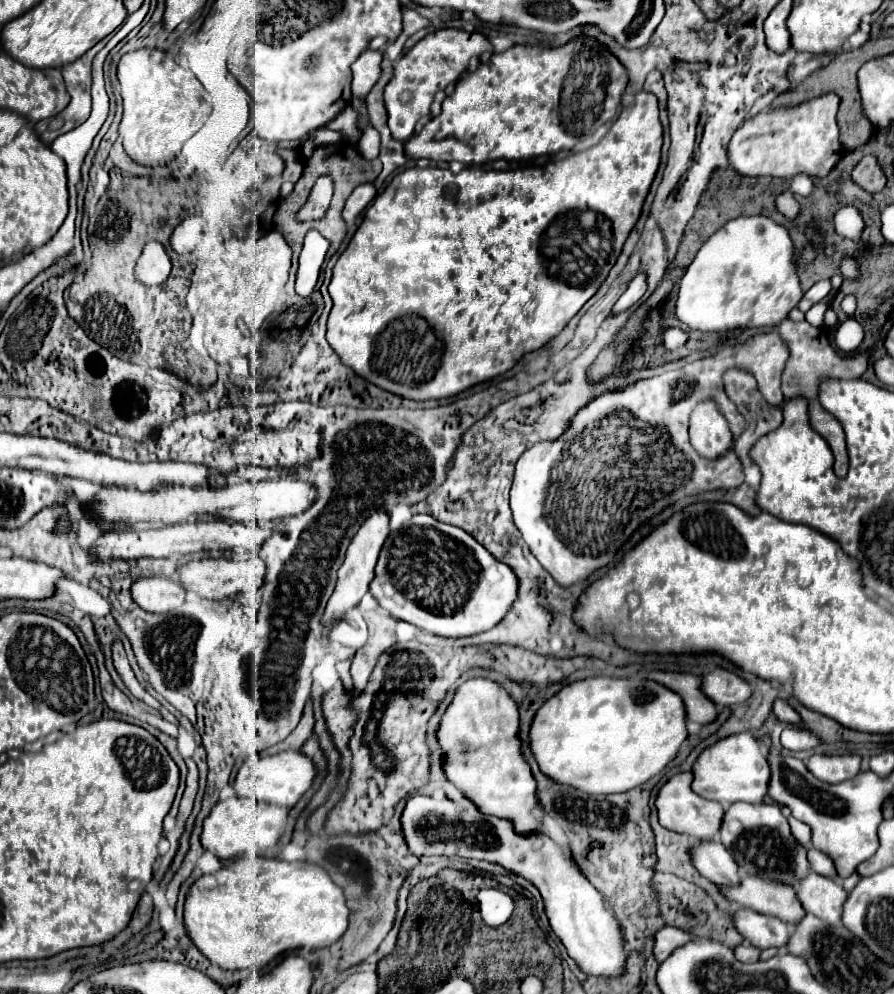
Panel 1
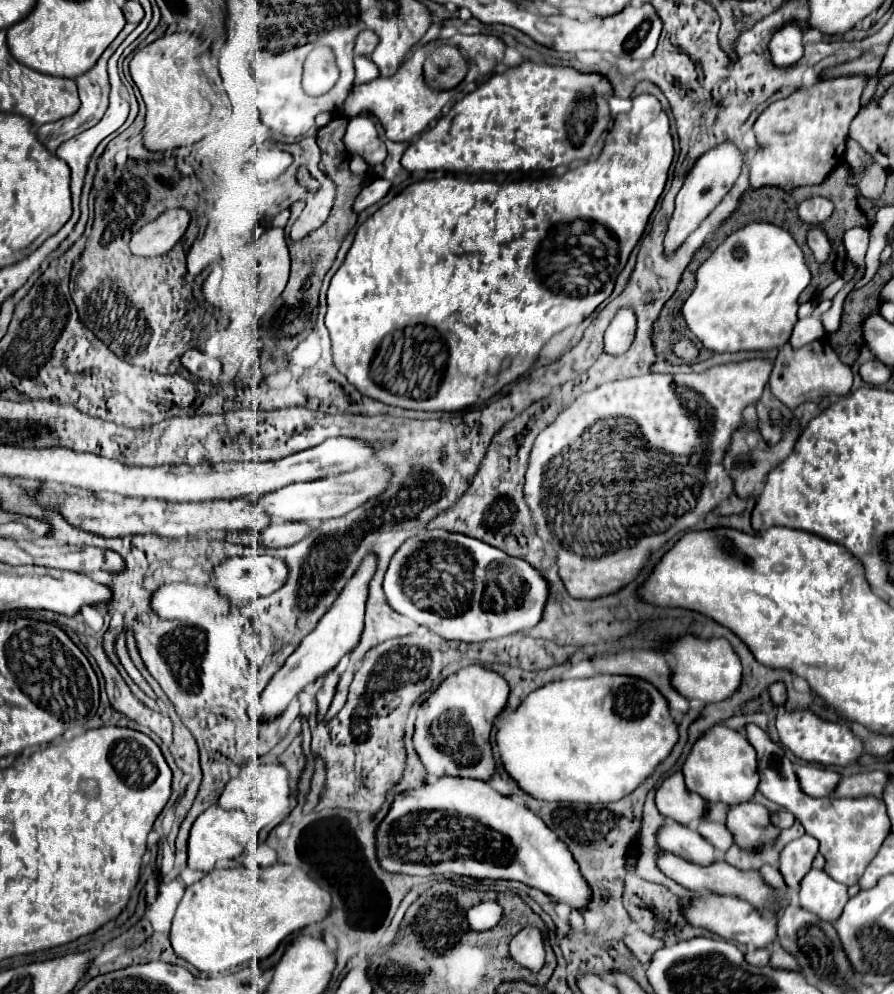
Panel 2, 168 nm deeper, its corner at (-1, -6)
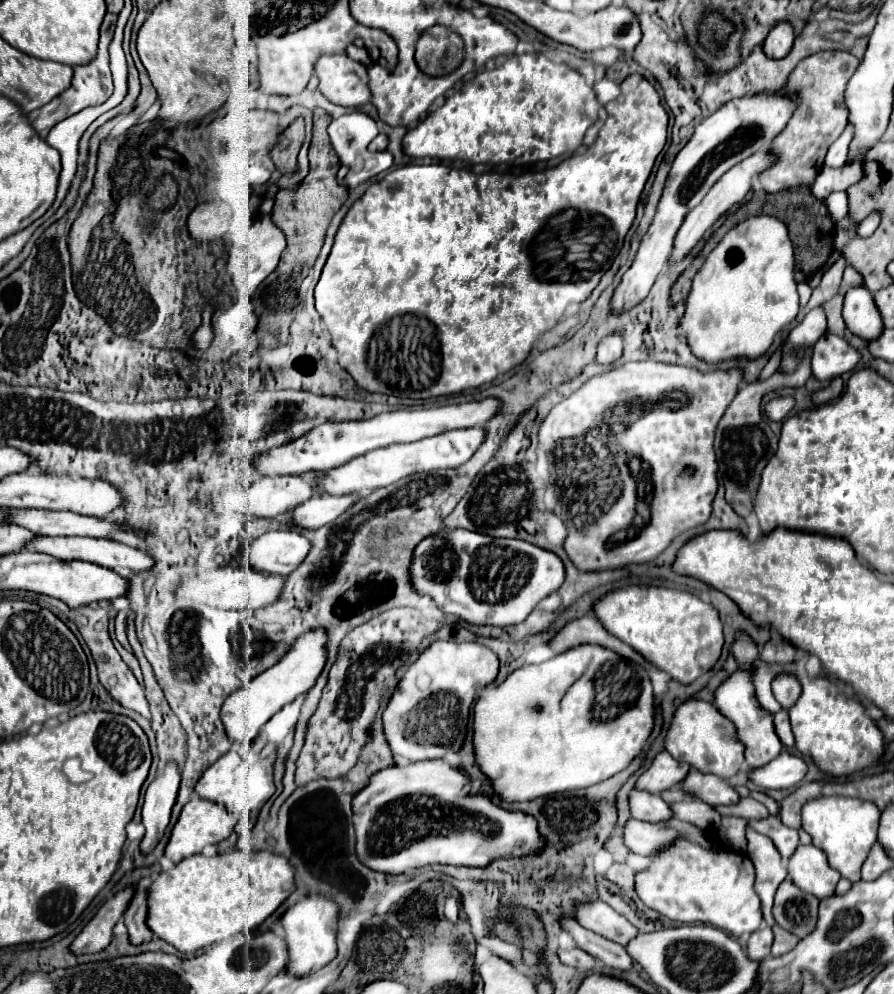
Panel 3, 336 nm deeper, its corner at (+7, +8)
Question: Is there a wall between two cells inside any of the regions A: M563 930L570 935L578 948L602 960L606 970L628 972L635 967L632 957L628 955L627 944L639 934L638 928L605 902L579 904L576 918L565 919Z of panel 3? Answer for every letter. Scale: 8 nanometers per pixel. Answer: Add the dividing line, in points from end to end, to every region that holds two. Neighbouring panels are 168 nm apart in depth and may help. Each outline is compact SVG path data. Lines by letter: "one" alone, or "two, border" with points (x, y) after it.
A: two, border (575, 918), (584, 927), (626, 947)

